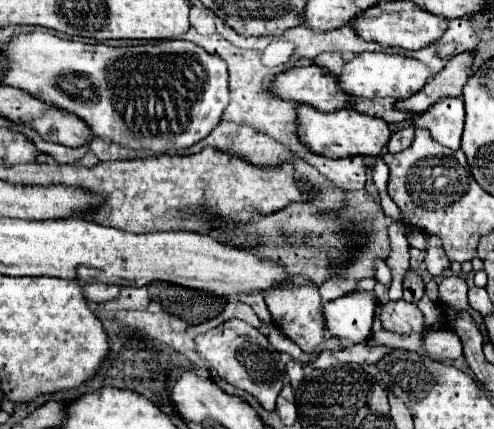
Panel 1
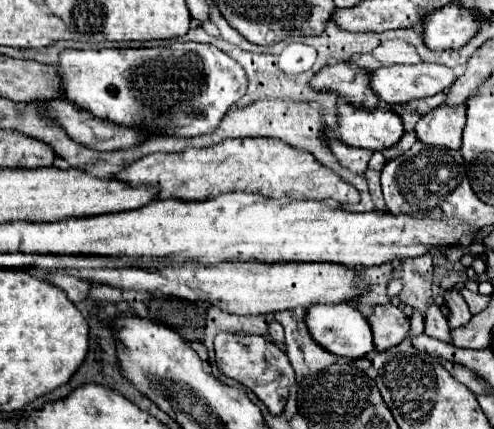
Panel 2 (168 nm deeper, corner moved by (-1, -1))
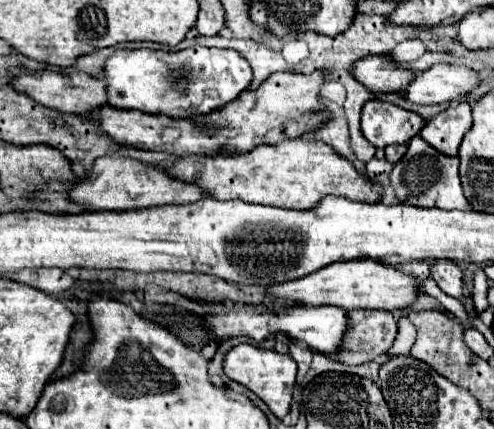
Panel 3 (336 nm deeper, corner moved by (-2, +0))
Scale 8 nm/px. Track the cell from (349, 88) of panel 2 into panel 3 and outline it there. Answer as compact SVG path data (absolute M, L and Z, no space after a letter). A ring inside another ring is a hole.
M368 56L358 60L352 74L372 94L398 92L402 86L406 86L406 82L410 82L410 78L414 78L412 70L394 64L388 56Z

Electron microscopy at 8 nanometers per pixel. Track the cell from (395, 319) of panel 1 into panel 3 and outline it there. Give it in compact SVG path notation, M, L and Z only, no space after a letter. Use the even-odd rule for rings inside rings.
M376 310L348 312L350 332L336 356L344 364L364 364L366 360L378 360L386 354L398 334L396 320L376 322Z

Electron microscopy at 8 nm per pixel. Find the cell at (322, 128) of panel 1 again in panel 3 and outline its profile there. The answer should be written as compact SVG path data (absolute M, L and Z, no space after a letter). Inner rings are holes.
M368 100L362 106L362 134L376 148L406 144L418 134L418 130L422 130L422 126L424 118L390 102Z

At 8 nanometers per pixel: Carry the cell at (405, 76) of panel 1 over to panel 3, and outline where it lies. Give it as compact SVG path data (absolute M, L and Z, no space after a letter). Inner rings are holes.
M436 64L424 72L418 72L400 94L416 104L442 104L458 100L478 82L478 72L468 66Z

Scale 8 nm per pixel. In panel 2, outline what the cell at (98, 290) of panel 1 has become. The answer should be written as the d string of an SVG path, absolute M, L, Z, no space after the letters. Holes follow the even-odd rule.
M53 275L51 283L55 283L55 287L61 287L61 291L65 291L67 297L73 303L85 299L87 293L89 293L89 283L87 281L83 281L83 279L71 279L69 275Z

